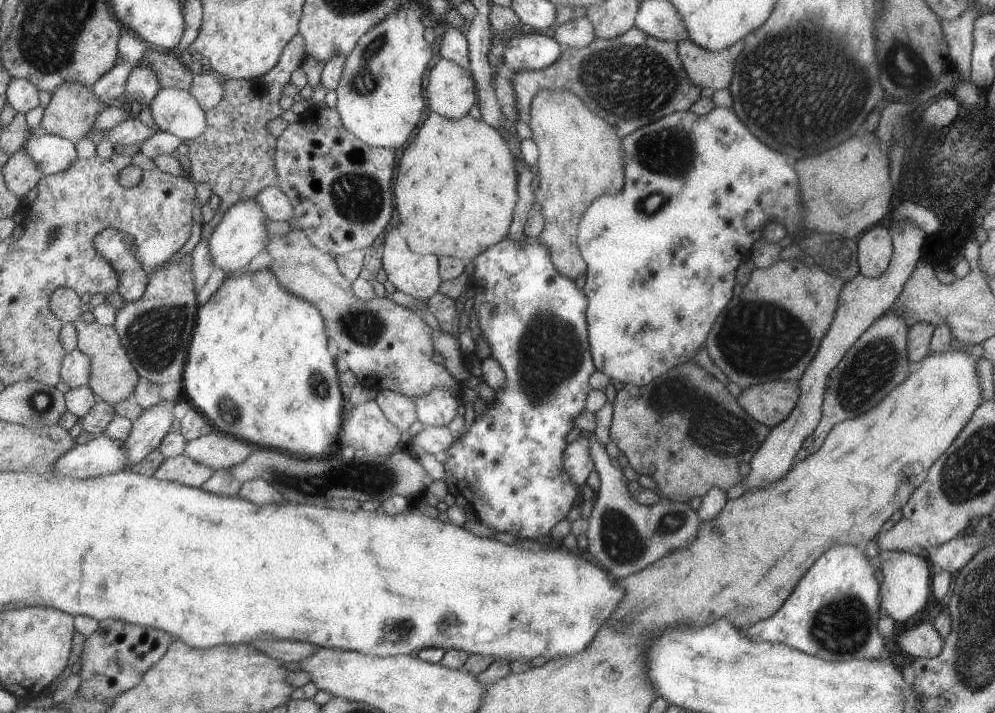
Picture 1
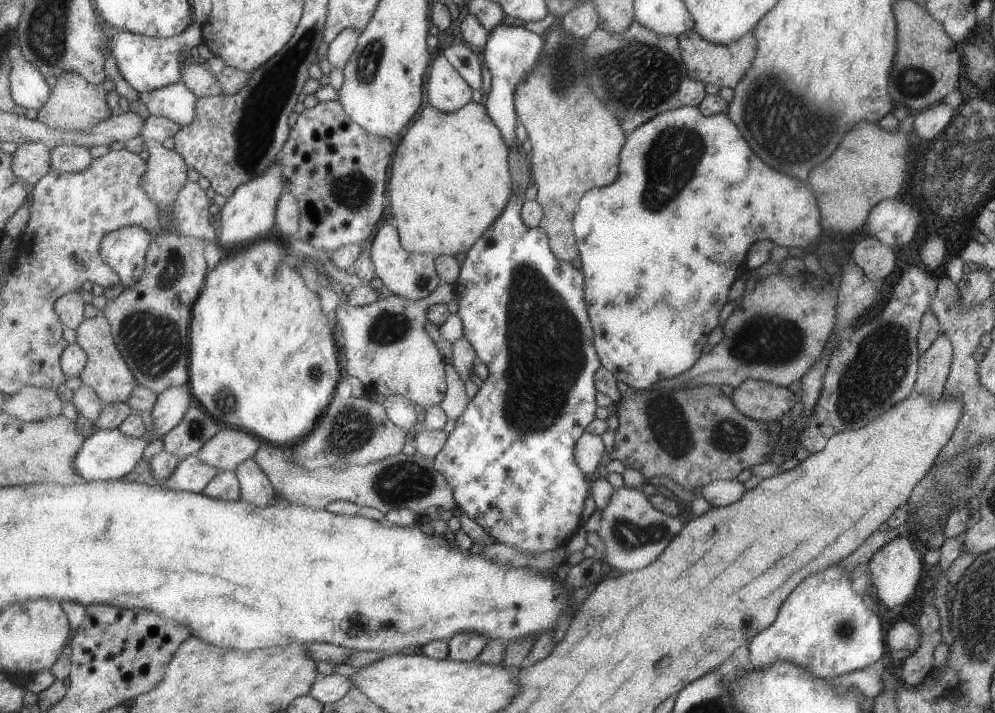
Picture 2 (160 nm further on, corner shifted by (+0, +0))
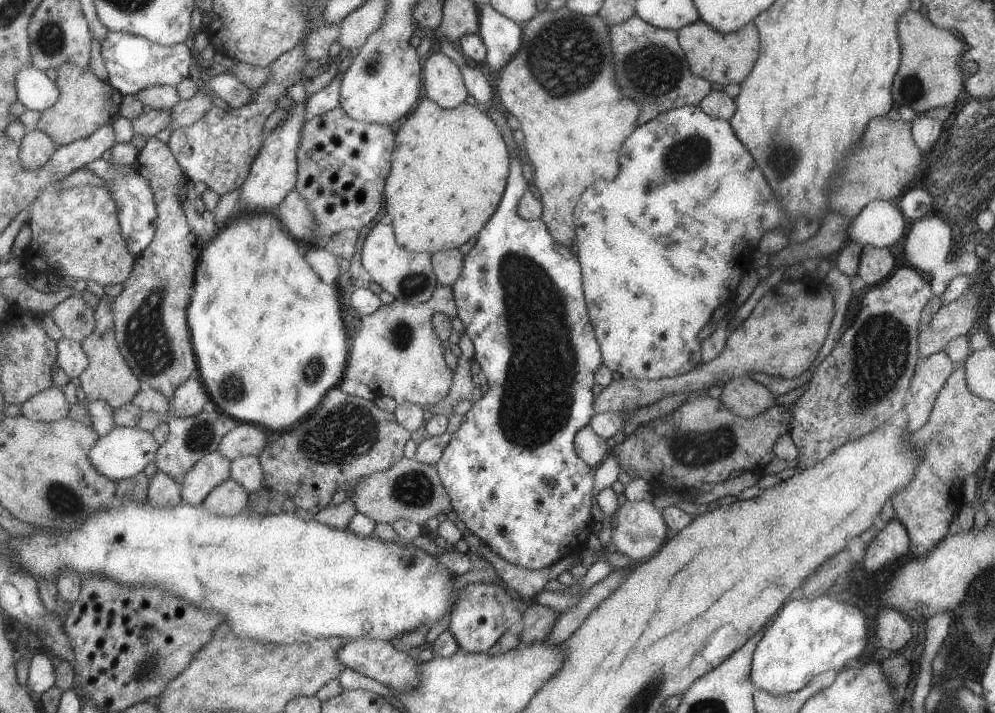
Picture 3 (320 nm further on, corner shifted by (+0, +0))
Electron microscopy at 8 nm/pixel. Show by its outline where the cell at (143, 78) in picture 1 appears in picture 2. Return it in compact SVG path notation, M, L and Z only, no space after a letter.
M193 22L190 28L187 28L183 34L171 38L149 37L142 33L137 34L124 31L113 36L111 44L113 44L112 56L118 61L119 71L122 73L123 78L129 82L130 87L136 92L145 94L178 81L183 81L181 66L188 61L187 51L203 44L203 25Z

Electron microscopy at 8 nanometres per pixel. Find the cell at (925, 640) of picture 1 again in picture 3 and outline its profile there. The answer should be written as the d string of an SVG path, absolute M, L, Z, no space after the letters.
M887 608L879 610L879 614L875 616L874 630L879 646L891 652L904 646L911 636L911 627L905 621L905 617Z

